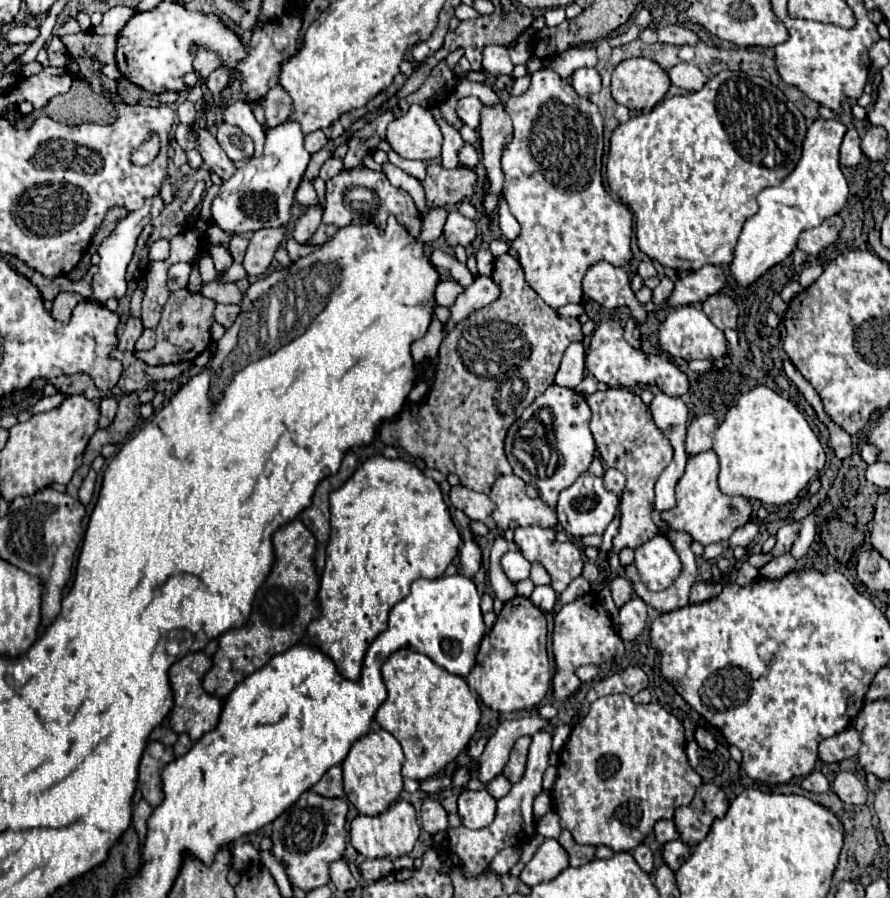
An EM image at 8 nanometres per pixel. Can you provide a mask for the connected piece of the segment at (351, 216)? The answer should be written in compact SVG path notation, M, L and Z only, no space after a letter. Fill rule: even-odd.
M365 167L343 169L337 177L327 181L323 221L321 221L319 229L315 231L315 235L309 237L307 245L323 245L325 241L329 241L329 237L333 237L333 233L337 233L337 229L345 227L349 223L361 225L367 221L375 221L377 225L385 225L389 215L395 215L399 219L399 223L405 229L409 229L411 233L415 233L415 235L421 233L421 215L407 191L393 187L387 181L387 177L379 171L371 171Z

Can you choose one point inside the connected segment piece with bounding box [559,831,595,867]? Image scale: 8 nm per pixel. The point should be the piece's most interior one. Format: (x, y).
(578, 854)

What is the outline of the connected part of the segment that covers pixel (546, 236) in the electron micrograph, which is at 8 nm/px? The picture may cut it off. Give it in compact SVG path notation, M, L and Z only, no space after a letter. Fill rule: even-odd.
M551 69L535 71L529 89L519 97L509 97L505 111L513 121L513 139L505 145L501 157L505 173L503 197L521 223L521 235L513 241L513 251L519 255L525 279L549 307L559 309L567 303L581 303L581 279L591 265L597 261L625 265L631 259L629 243L633 235L633 215L605 191L601 181L603 117L595 103L577 95L571 83L559 79Z

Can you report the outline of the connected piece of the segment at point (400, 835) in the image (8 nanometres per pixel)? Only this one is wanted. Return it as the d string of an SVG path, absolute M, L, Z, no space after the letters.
M395 801L385 813L375 815L375 817L367 817L367 815L357 815L351 821L351 845L367 859L377 859L377 857L387 857L387 859L397 859L407 855L417 837L419 837L419 825L417 825L417 813L413 809L411 803L407 801Z

